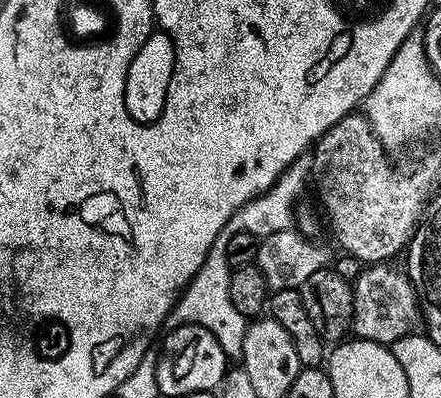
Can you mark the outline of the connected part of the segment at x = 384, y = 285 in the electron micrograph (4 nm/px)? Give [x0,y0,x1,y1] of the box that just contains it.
[350,263,421,347]

